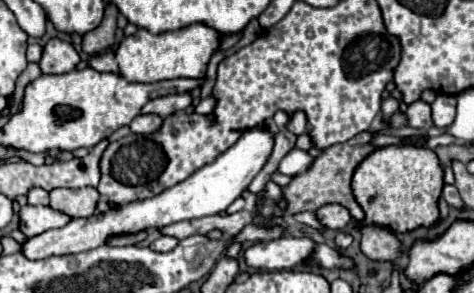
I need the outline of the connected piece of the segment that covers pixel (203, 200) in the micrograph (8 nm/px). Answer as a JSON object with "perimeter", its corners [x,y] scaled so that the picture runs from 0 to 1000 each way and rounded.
{"perimeter":[[[540,433],[532,447],[511,454],[511,468],[473,515],[451,556],[418,577],[409,597],[388,611],[384,625],[342,652],[342,666],[325,666],[316,679],[300,679],[291,693],[266,693],[257,706],[236,706],[224,727],[198,727],[181,747],[152,747],[127,782],[93,788],[89,802],[59,809],[46,829],[46,870],[55,884],[97,884],[110,870],[156,870],[173,857],[190,857],[203,843],[224,836],[228,816],[253,809],[253,802],[283,802],[295,788],[321,788],[342,782],[350,768],[392,754],[392,747],[418,747],[435,734],[473,727],[481,700],[511,666],[511,652],[527,631],[527,618],[540,604],[540,590],[557,570],[574,522],[578,468],[565,433]]]}

